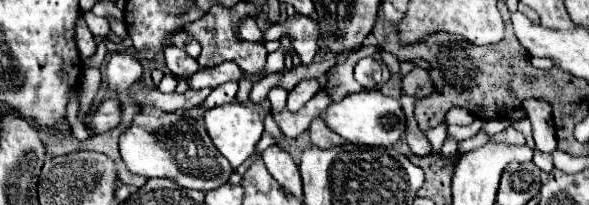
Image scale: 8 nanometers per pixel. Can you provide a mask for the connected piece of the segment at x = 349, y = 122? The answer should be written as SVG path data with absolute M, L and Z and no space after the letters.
M362 90L346 96L342 102L328 106L324 120L344 140L366 146L394 146L406 132L406 114L400 100L384 96L380 90Z

